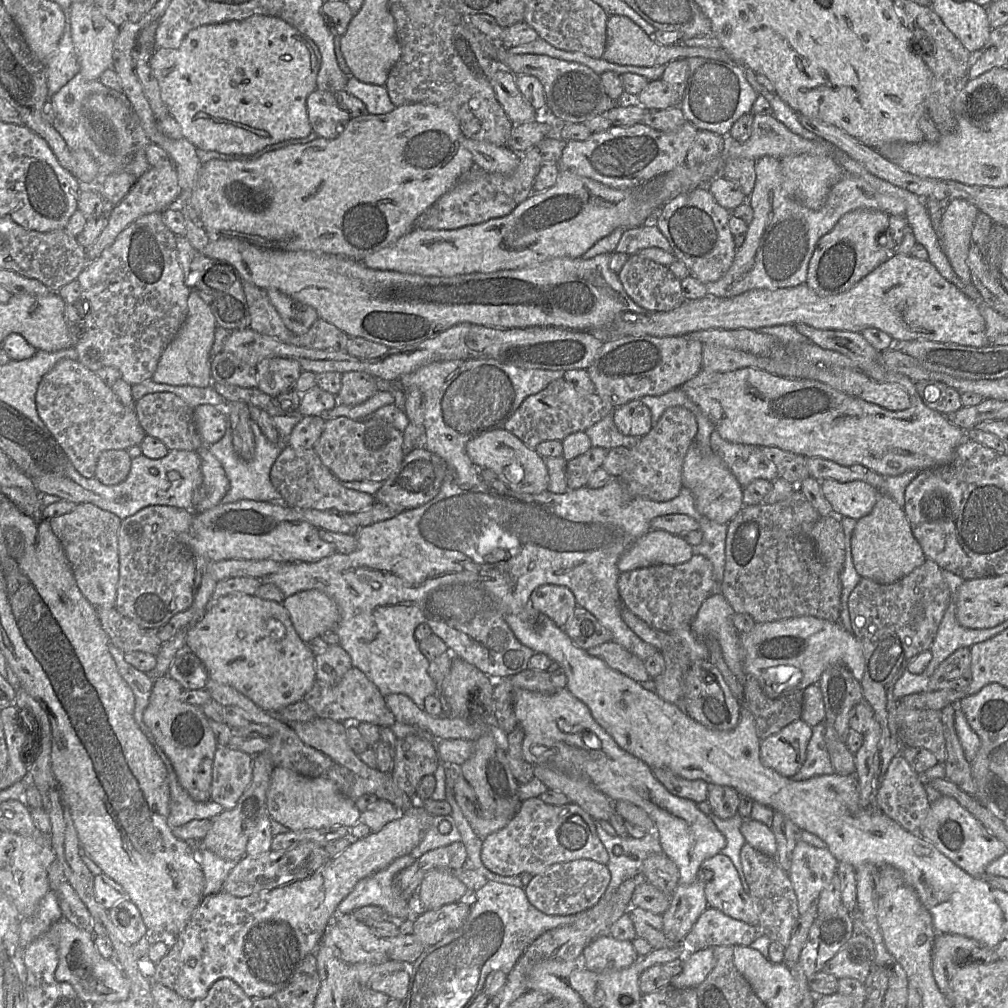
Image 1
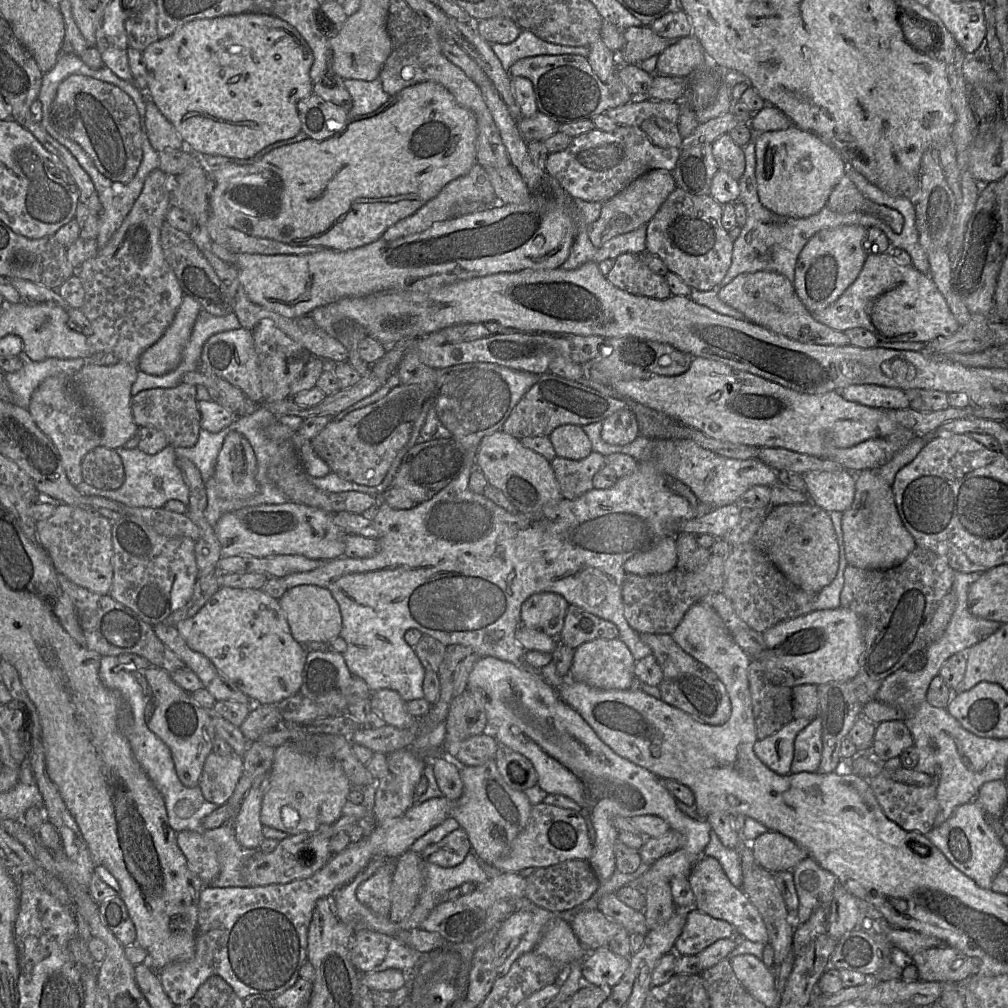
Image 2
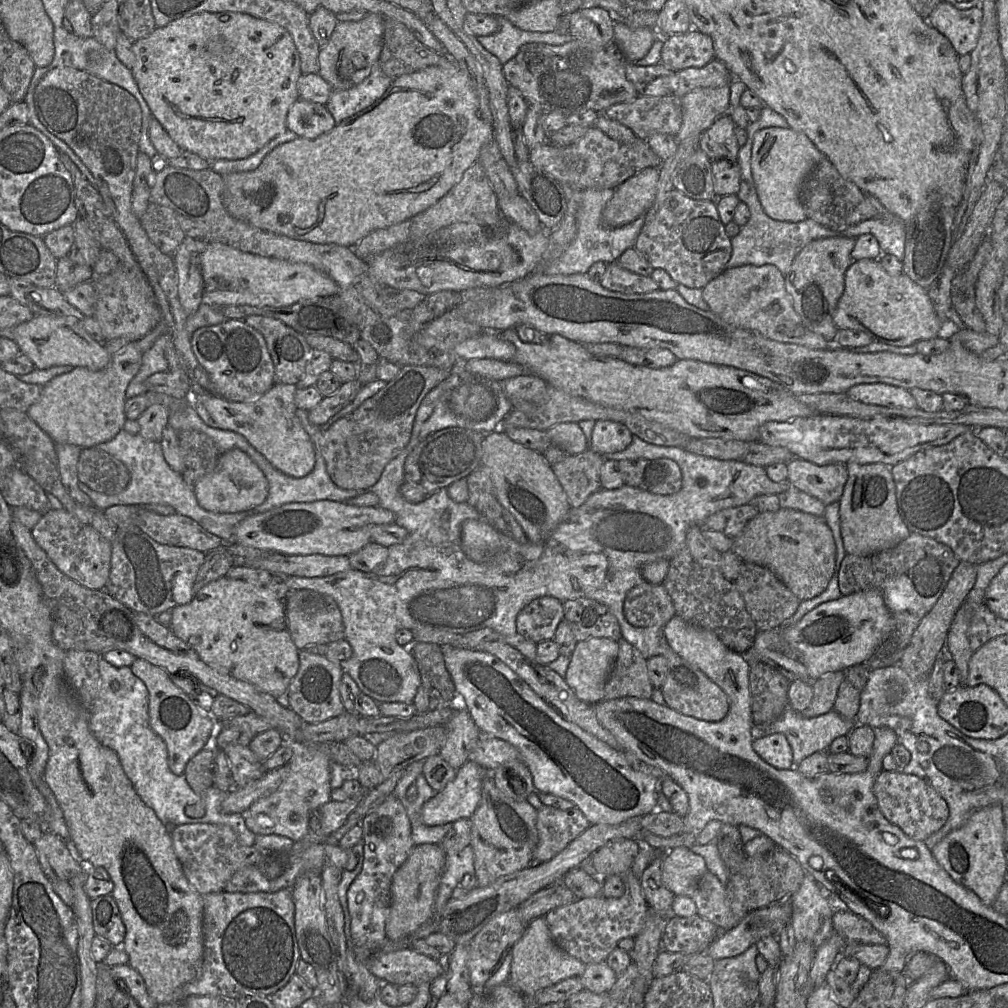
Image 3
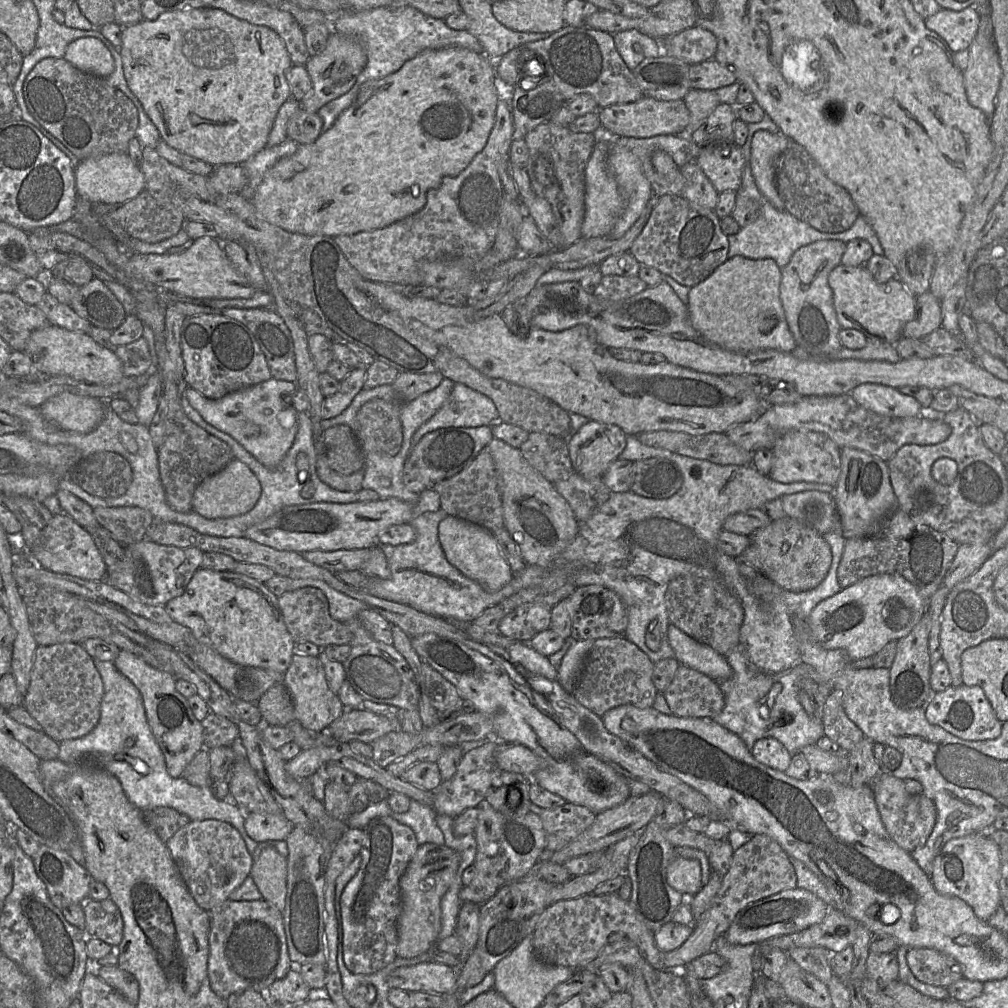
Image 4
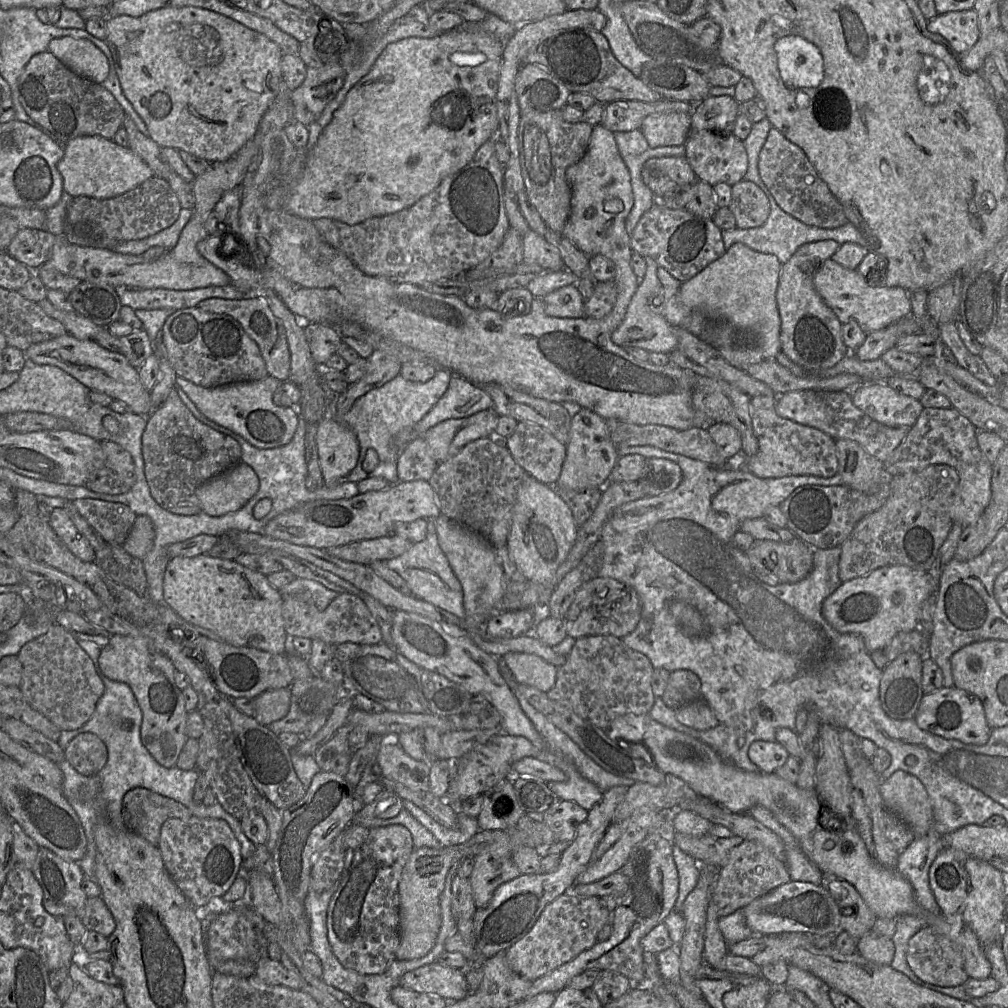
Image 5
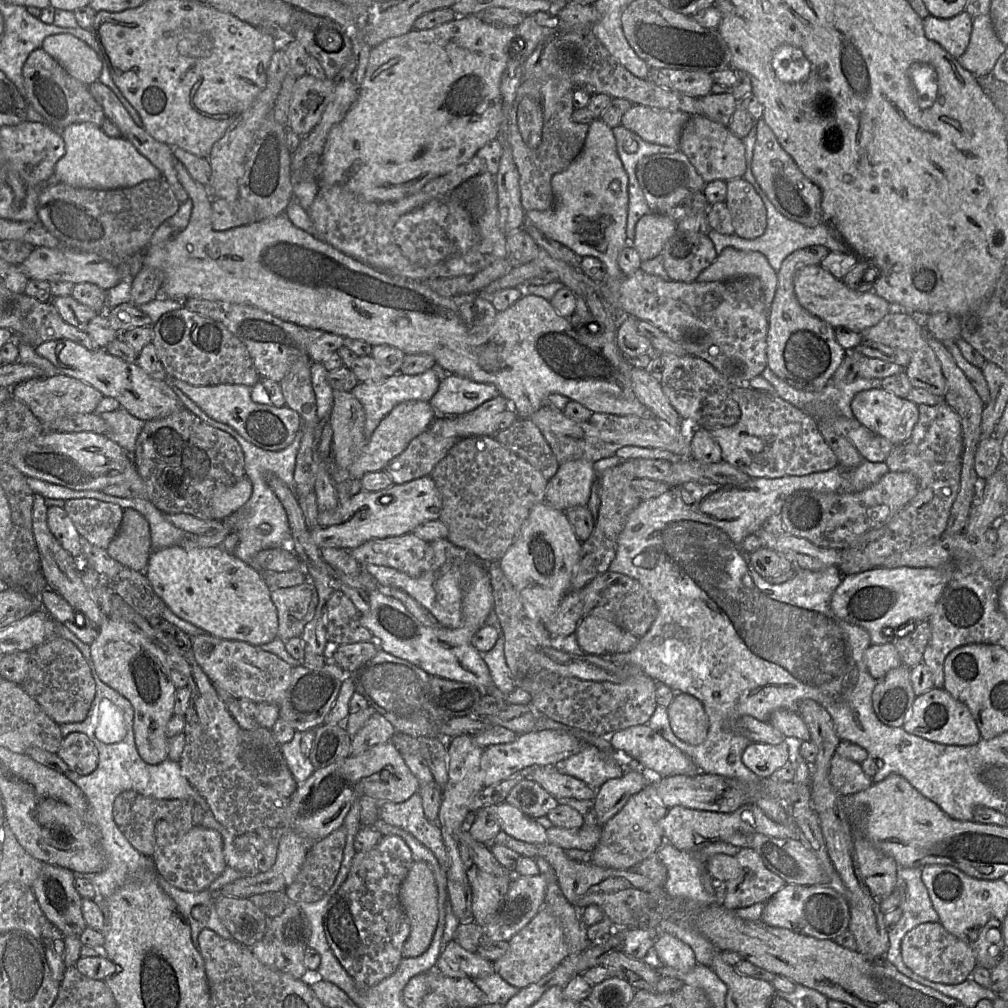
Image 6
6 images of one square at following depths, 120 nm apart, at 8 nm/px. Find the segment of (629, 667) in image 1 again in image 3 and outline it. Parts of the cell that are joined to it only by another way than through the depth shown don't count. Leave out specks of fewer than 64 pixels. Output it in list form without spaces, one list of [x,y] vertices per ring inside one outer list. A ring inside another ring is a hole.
[[[609,638],[577,642],[564,680],[580,700],[592,705],[603,700],[604,686],[618,650],[618,641]]]

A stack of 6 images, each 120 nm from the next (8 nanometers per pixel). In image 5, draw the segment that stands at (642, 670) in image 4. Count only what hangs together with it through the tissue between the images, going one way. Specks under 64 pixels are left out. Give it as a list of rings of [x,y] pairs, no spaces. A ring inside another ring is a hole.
[[[596,635],[578,638],[566,662],[557,668],[555,684],[546,692],[548,698],[604,730],[621,715],[648,714],[655,703],[652,690],[655,669],[652,663],[644,654],[626,646],[619,637]]]

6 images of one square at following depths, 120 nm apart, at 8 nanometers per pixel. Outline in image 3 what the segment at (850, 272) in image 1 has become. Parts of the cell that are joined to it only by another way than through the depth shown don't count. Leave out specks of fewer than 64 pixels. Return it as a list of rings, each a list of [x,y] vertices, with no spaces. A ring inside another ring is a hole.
[[[827,237],[809,242],[794,258],[789,272],[784,276],[785,288],[793,308],[810,331],[828,342],[836,342],[838,328],[833,315],[845,288],[845,273],[855,260],[851,253],[856,238]]]

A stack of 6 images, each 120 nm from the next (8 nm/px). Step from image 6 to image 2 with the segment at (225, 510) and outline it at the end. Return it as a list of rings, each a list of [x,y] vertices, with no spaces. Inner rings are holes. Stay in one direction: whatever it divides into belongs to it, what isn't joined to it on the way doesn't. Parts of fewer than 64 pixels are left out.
[[[230,431],[217,456],[214,479],[217,495],[236,499],[253,496],[258,490],[256,481],[257,460],[247,438]]]

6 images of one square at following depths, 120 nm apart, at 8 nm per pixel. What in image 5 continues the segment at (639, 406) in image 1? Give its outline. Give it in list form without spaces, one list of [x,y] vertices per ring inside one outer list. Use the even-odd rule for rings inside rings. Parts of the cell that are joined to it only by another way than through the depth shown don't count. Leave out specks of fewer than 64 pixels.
[[[582,408],[571,420],[566,448],[566,458],[555,489],[582,491],[603,488],[610,482],[611,473],[620,455],[610,438],[605,419],[589,409]]]

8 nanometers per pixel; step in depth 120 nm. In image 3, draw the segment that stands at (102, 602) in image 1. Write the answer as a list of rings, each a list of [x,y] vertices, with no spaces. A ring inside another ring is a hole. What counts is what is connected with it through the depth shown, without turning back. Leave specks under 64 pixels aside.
[[[50,509],[43,514],[31,534],[63,574],[84,587],[105,590],[110,576],[112,543],[92,526],[83,524],[65,509]]]

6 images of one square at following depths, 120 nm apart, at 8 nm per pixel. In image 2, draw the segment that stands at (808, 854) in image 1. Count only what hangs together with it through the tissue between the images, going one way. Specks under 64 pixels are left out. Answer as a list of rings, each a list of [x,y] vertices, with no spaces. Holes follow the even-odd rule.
[[[807,856],[793,869],[793,880],[798,896],[796,927],[805,923],[821,906],[829,906],[837,878]]]

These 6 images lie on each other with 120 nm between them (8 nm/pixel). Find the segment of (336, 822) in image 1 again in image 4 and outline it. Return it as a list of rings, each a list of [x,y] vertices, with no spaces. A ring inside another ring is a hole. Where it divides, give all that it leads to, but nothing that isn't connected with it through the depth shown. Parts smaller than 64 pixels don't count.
[[[244,811],[244,829],[256,843],[286,840],[294,825],[280,811],[276,814]]]

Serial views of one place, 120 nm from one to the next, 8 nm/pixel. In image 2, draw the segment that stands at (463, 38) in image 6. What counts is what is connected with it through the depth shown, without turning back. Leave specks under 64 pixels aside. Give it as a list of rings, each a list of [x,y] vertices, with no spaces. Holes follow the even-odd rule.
[[[435,82],[418,83],[390,96],[389,100],[377,110],[350,119],[339,134],[326,140],[316,141],[307,138],[301,142],[274,149],[259,161],[249,165],[223,164],[209,169],[213,180],[210,214],[225,225],[254,237],[272,239],[292,246],[316,246],[343,252],[353,250],[379,240],[389,227],[413,215],[435,198],[448,183],[468,173],[477,163],[476,140],[477,122],[470,110],[461,106],[444,86]]]

